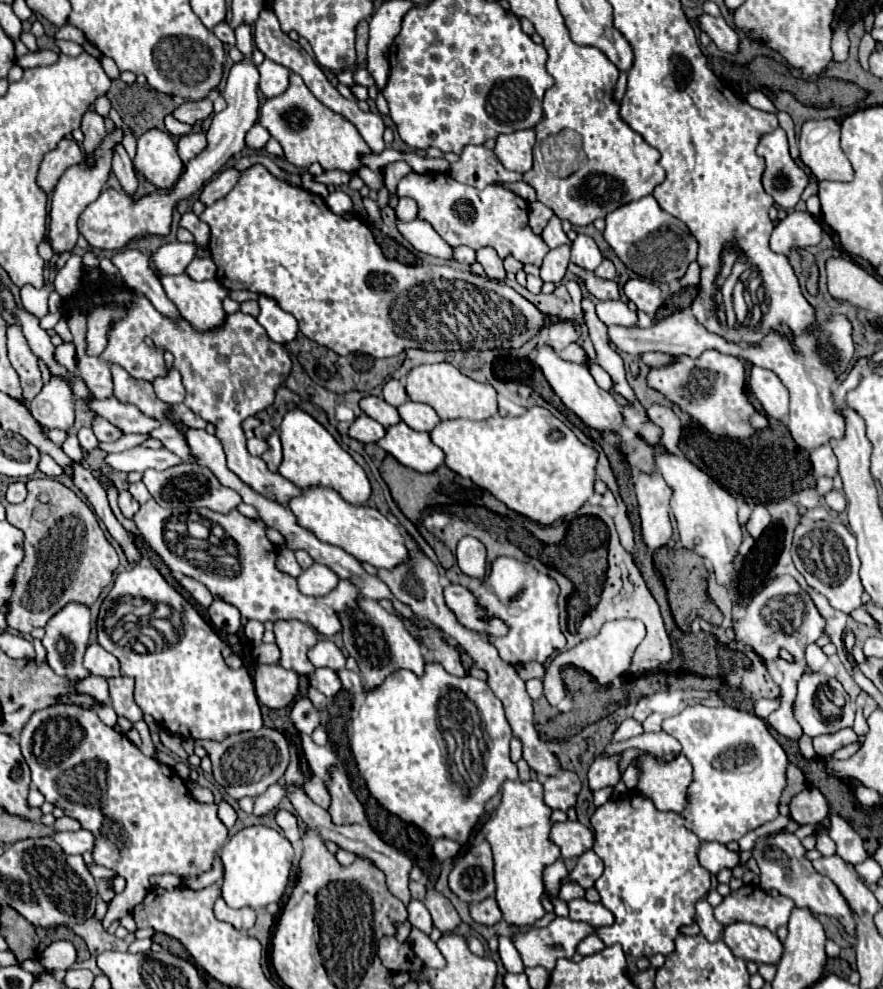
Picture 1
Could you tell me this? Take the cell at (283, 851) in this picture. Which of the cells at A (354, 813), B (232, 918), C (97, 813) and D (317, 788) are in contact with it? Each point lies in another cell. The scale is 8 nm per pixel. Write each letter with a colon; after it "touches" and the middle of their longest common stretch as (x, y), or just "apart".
A: apart
B: touches (237, 908)
C: touches (221, 848)
D: apart

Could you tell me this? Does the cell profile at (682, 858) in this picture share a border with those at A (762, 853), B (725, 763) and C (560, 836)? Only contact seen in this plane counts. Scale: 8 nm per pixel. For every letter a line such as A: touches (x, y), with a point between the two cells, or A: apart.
A: apart
B: touches (689, 828)
C: touches (594, 838)

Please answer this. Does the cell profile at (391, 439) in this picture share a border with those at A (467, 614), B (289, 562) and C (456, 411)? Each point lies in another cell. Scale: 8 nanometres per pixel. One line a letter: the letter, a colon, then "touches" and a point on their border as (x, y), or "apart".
A: apart
B: apart
C: apart

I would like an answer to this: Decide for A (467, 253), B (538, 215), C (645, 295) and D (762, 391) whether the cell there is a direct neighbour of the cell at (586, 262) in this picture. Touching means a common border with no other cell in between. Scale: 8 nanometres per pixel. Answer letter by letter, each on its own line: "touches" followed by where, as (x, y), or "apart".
A: apart
B: apart
C: apart
D: apart

